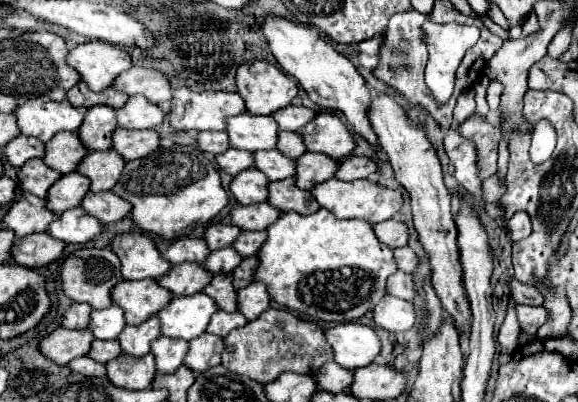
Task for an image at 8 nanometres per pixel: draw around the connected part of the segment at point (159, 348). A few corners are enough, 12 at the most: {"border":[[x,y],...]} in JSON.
{"border":[[159,337],[151,353],[161,373],[183,365],[189,343]]}

